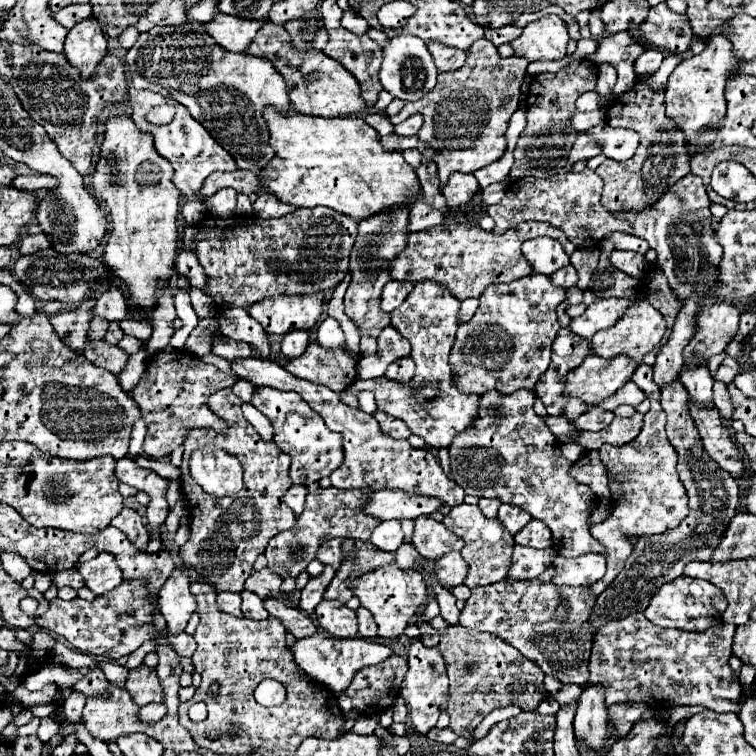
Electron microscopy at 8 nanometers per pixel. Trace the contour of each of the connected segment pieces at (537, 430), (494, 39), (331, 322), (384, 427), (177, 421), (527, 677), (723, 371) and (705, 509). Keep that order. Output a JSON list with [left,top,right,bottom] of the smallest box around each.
[[451,391,603,557],[485,25,521,47],[317,317,345,347],[373,409,411,439],[131,349,239,459],[419,621,545,737],[715,357,741,385],[589,381,739,629]]

